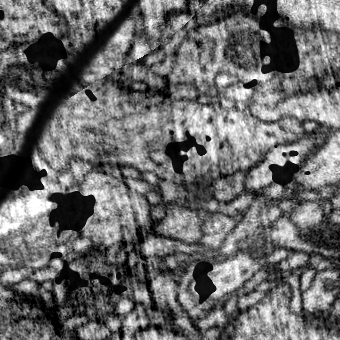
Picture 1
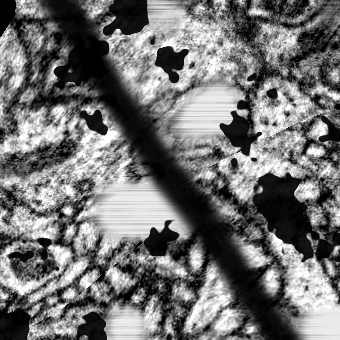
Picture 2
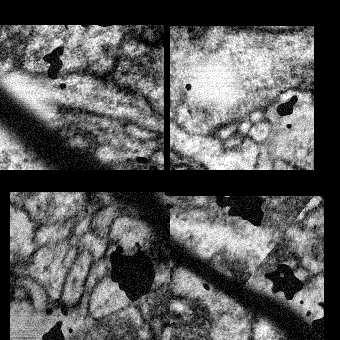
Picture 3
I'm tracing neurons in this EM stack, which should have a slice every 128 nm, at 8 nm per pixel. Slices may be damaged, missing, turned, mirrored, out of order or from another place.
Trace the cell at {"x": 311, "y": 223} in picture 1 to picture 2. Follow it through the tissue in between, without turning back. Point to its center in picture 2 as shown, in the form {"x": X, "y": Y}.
{"x": 87, "y": 239}

